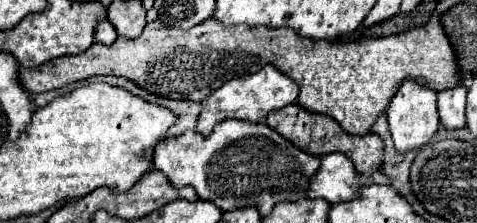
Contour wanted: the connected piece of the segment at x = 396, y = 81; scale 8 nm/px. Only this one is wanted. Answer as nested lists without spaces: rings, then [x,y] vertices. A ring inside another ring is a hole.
[[[211,17],[189,31],[161,25],[157,19],[147,23],[137,39],[117,37],[109,47],[93,43],[79,55],[65,55],[35,69],[21,67],[19,83],[27,93],[37,95],[87,79],[91,75],[115,75],[131,79],[153,95],[203,101],[209,93],[219,89],[235,75],[255,73],[267,63],[277,67],[299,85],[299,107],[333,117],[351,135],[369,133],[373,121],[381,111],[387,109],[391,97],[407,79],[427,85],[433,91],[453,87],[461,81],[453,47],[439,17],[431,17],[425,27],[409,29],[389,37],[365,37],[357,41],[315,41],[299,37],[287,27],[223,27],[223,23]]]

